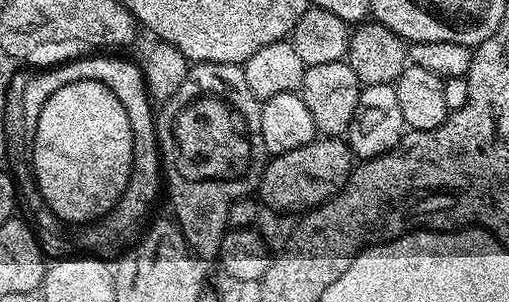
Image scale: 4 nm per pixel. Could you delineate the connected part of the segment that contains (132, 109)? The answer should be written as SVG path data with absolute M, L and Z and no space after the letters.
M94 56L92 58L82 58L74 60L60 68L29 75L26 78L25 86L22 88L22 96L19 101L19 113L23 133L33 135L37 128L38 116L41 115L45 102L66 84L81 83L82 80L101 83L106 88L110 88L118 96L123 108L126 109L126 116L129 117L131 138L134 140L133 155L141 155L143 146L149 155L159 153L159 142L156 138L156 116L152 114L154 107L151 95L145 87L143 69L136 63L128 62L120 58L110 58L108 56Z

